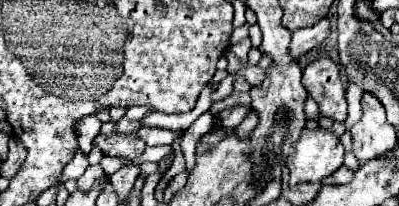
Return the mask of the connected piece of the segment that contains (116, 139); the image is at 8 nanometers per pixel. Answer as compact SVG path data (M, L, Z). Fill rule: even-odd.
M104 122L100 128L100 134L94 140L106 156L120 156L120 158L130 158L130 160L138 158L146 148L144 140L140 140L138 136L118 134L114 130L114 122Z

